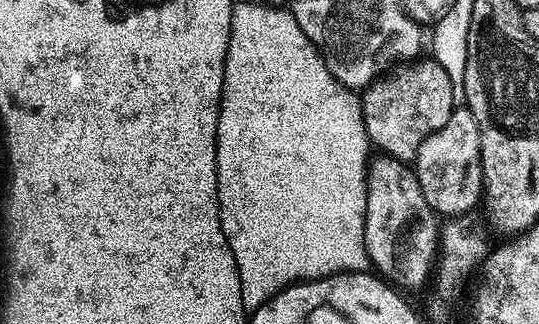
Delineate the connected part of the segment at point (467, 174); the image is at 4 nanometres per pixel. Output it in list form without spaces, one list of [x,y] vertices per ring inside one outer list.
[[[455,108],[451,112],[451,120],[423,140],[415,159],[415,173],[427,204],[438,216],[465,216],[461,214],[476,206],[478,209],[483,198],[480,134],[479,125],[470,110]]]

